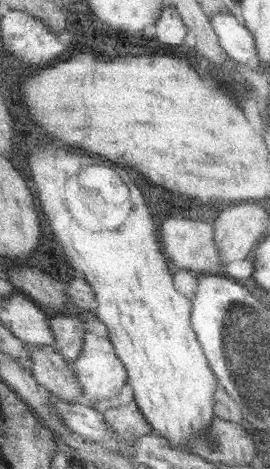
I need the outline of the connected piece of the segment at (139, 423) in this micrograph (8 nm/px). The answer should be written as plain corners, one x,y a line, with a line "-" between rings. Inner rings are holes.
130,401
126,407
118,405
116,409
110,409
104,415
106,415
106,425
116,429
128,441
154,433
154,429
148,425
148,421
136,401

